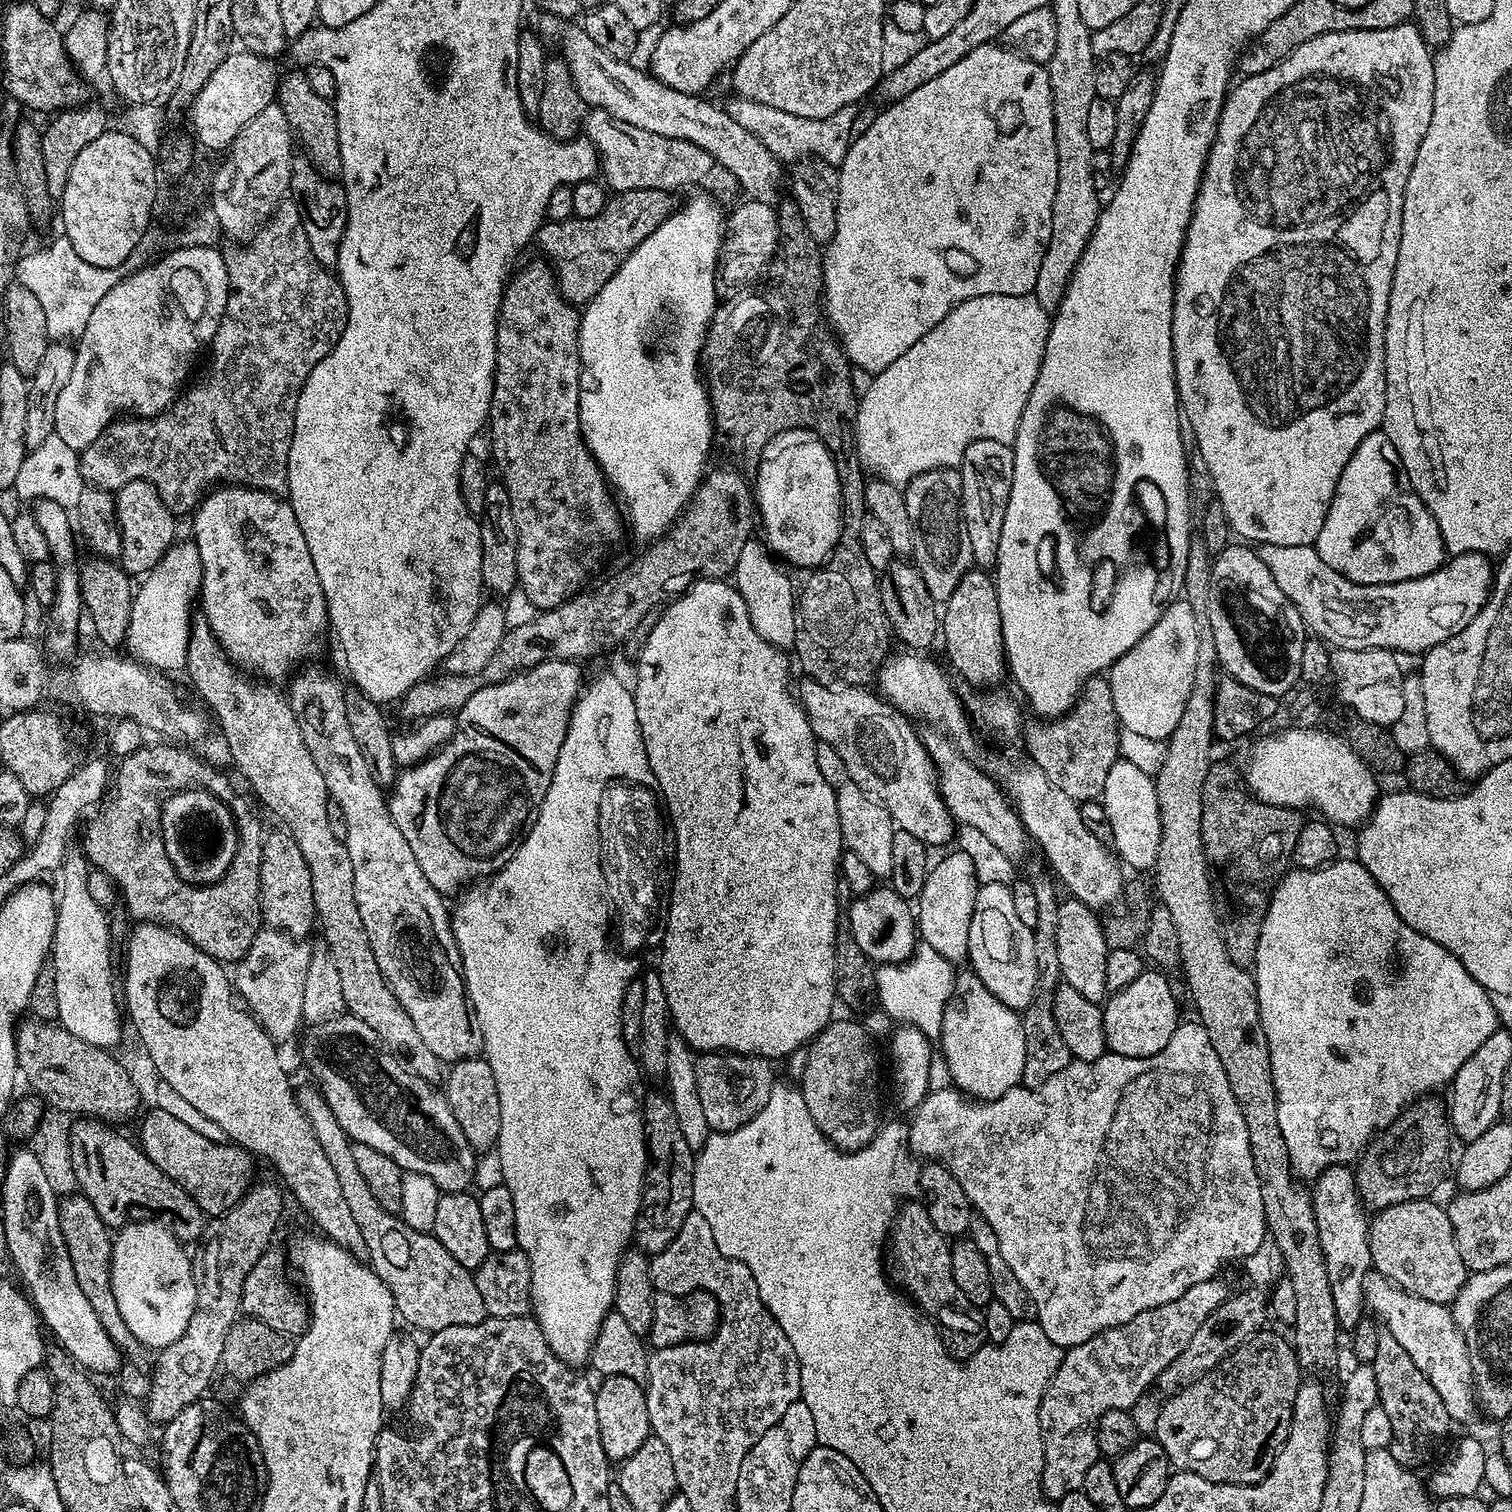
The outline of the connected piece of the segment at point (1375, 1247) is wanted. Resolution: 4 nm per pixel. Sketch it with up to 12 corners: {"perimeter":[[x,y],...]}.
{"perimeter":[[1432,1198],[1379,1209],[1375,1271],[1448,1306],[1470,1273]]}

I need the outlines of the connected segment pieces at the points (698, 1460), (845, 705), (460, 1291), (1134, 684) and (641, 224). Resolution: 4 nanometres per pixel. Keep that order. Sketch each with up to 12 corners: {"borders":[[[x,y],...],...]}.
{"borders":[[[702,1214],[648,1261],[720,1303],[657,1348],[644,1393],[683,1484],[736,1484],[800,1399],[790,1338]],[[807,678],[812,732],[896,828],[953,839],[938,768],[862,686]],[[319,1087],[298,1103],[338,1174],[399,1319],[486,1318],[475,1275],[370,1194]],[[1177,598],[1106,673],[1125,733],[1167,741],[1194,686]],[[666,190],[617,192],[602,214],[541,224],[556,287],[593,300],[677,210]]]}

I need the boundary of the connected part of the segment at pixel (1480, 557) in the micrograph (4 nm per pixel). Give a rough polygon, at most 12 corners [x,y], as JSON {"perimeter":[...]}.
{"perimeter":[[1262,544],[1325,644],[1428,652],[1492,592],[1482,552],[1370,586],[1311,544]]}

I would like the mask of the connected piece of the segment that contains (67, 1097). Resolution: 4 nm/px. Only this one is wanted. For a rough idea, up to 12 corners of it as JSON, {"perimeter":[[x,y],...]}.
{"perimeter":[[56,1022],[16,1025],[16,1062],[47,1107],[116,1122],[131,1074]]}

